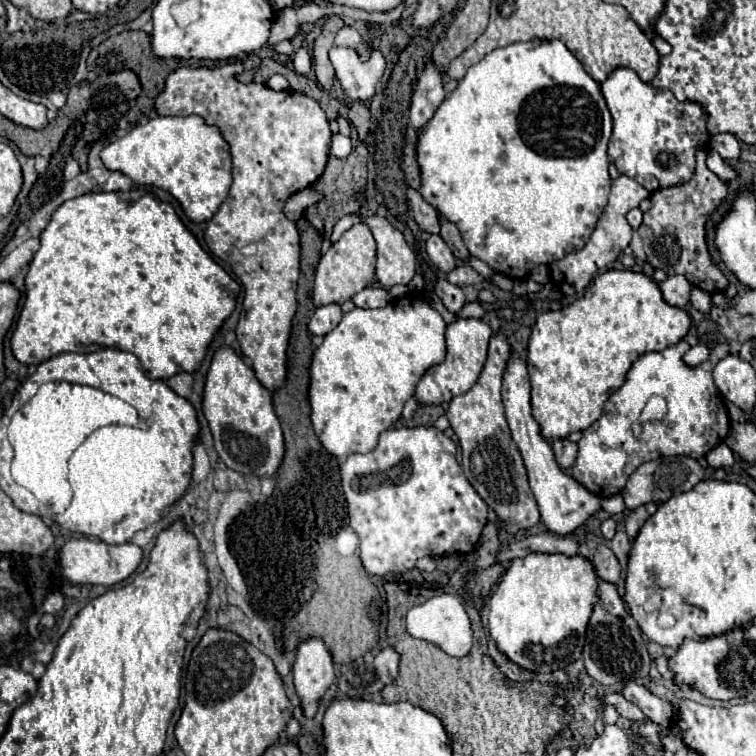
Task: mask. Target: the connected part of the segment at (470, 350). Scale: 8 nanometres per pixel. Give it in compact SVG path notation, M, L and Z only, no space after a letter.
M456 319L446 329L446 359L430 367L416 385L416 399L422 405L448 403L456 395L464 395L478 379L488 351L492 329L482 319Z

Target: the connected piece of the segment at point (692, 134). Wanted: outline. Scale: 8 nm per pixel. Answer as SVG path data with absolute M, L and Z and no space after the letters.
M628 67L614 69L600 87L602 87L602 95L606 99L606 105L610 109L612 123L614 123L614 131L612 131L610 145L608 145L608 159L610 163L616 165L618 173L632 177L634 181L644 185L648 191L682 185L690 181L694 175L694 165L696 165L696 159L694 159L696 145L700 141L708 141L710 137L706 131L706 115L702 107L698 103L678 103L670 91L654 89L652 85L644 83Z

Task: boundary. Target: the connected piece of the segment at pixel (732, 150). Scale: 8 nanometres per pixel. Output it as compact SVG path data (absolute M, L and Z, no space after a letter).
M718 133L710 137L710 149L720 153L720 157L724 159L736 159L740 153L740 145L738 139L732 133Z

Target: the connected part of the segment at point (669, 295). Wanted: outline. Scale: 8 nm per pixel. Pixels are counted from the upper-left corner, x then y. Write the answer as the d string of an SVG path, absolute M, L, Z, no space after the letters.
M672 275L668 277L664 283L660 283L660 289L662 289L662 295L664 295L664 301L668 305L674 305L674 307L684 307L690 299L690 289L692 285L688 283L686 277L682 275Z

